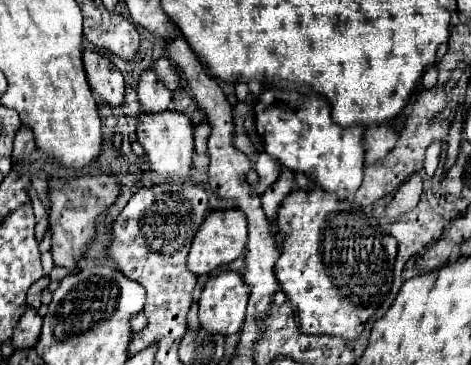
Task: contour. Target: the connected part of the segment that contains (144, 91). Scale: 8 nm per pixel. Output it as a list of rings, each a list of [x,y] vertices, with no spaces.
[[[149,68],[141,74],[139,86],[137,86],[139,102],[145,112],[161,112],[171,104],[171,92],[165,88],[165,84],[155,76],[155,72]]]

